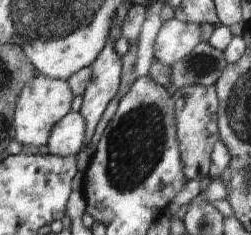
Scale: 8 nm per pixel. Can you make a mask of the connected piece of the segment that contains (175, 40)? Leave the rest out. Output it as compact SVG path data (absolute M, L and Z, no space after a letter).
M172 18L163 22L154 44L154 59L163 66L182 60L202 42L200 24L180 22Z

